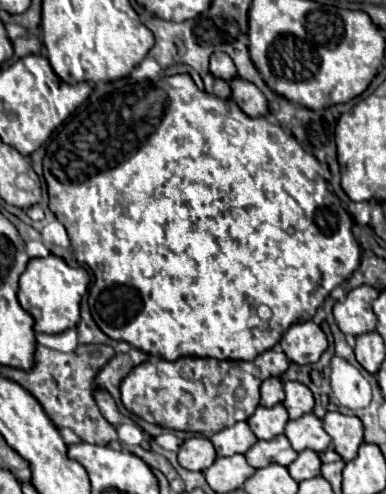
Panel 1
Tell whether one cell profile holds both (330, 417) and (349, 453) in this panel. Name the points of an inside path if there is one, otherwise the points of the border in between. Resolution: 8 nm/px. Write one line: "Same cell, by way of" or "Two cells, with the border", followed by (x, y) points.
Same cell, by way of (350, 451)

